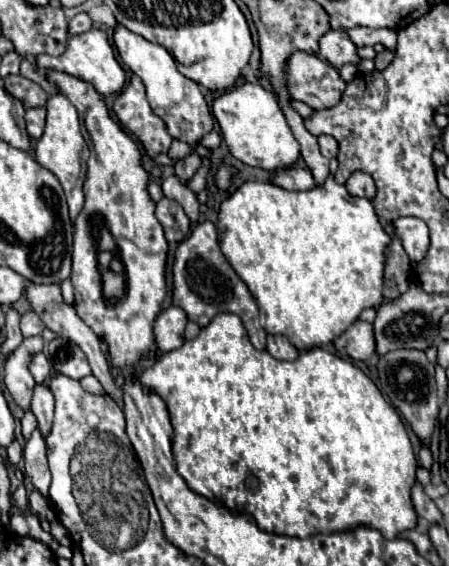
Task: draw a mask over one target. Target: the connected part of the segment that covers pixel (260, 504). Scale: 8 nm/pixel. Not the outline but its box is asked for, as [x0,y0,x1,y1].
[139,313,417,539]

